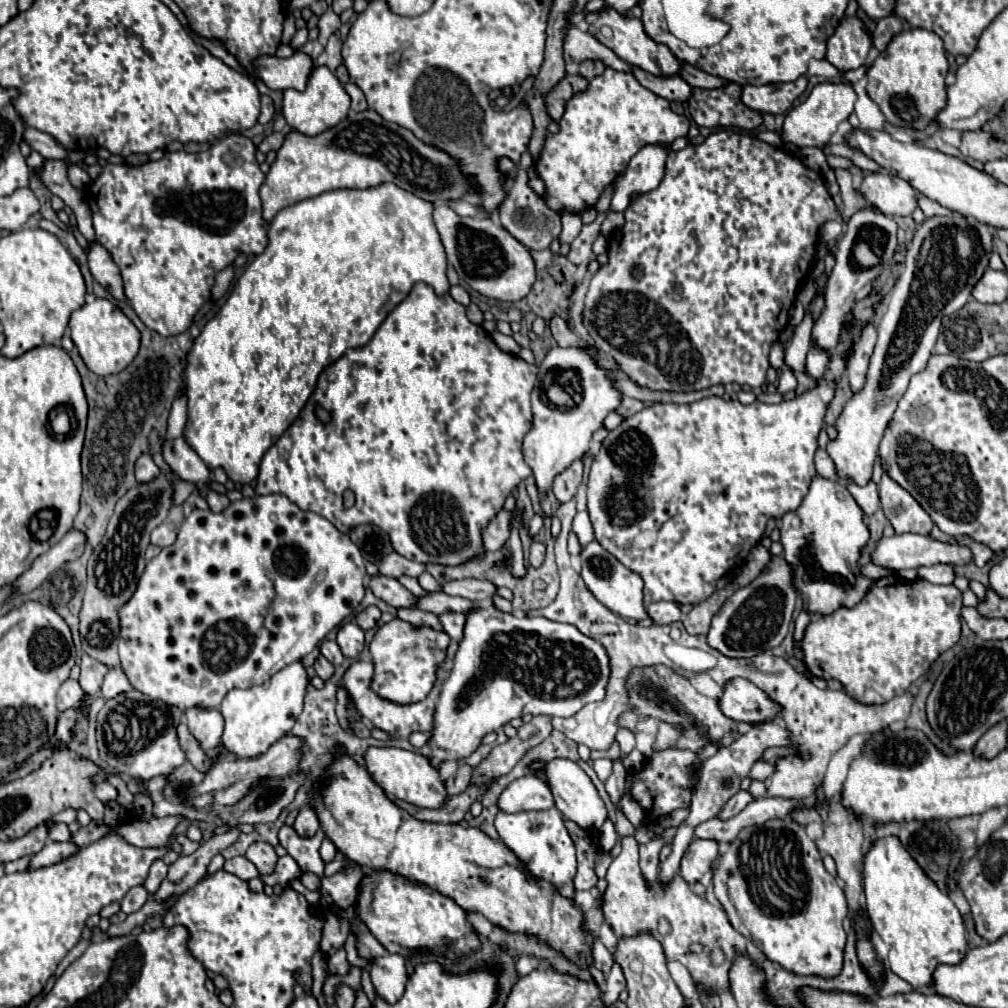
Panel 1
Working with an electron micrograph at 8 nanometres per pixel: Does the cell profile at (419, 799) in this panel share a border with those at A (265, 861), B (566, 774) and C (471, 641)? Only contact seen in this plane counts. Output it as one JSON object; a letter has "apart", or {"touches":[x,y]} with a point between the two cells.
{"A":"apart","B":"apart","C":{"touches":[432,763]}}

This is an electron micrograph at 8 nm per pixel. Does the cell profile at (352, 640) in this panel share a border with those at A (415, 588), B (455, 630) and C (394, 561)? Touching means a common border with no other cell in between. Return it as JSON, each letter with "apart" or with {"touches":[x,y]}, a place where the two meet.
{"A":"apart","B":"apart","C":"apart"}

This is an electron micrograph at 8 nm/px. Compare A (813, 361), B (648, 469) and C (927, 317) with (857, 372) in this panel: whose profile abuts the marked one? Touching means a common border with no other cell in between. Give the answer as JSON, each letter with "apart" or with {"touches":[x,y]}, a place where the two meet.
{"A":"apart","B":{"touches":[854,344]},"C":{"touches":[869,359]}}

